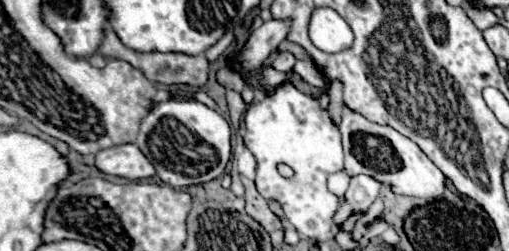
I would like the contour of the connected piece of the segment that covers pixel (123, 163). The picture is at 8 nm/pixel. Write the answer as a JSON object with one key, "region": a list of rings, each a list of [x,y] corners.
{"region":[[[121,143],[99,151],[95,165],[101,173],[119,175],[125,179],[143,179],[155,175],[153,165],[135,143]]]}

